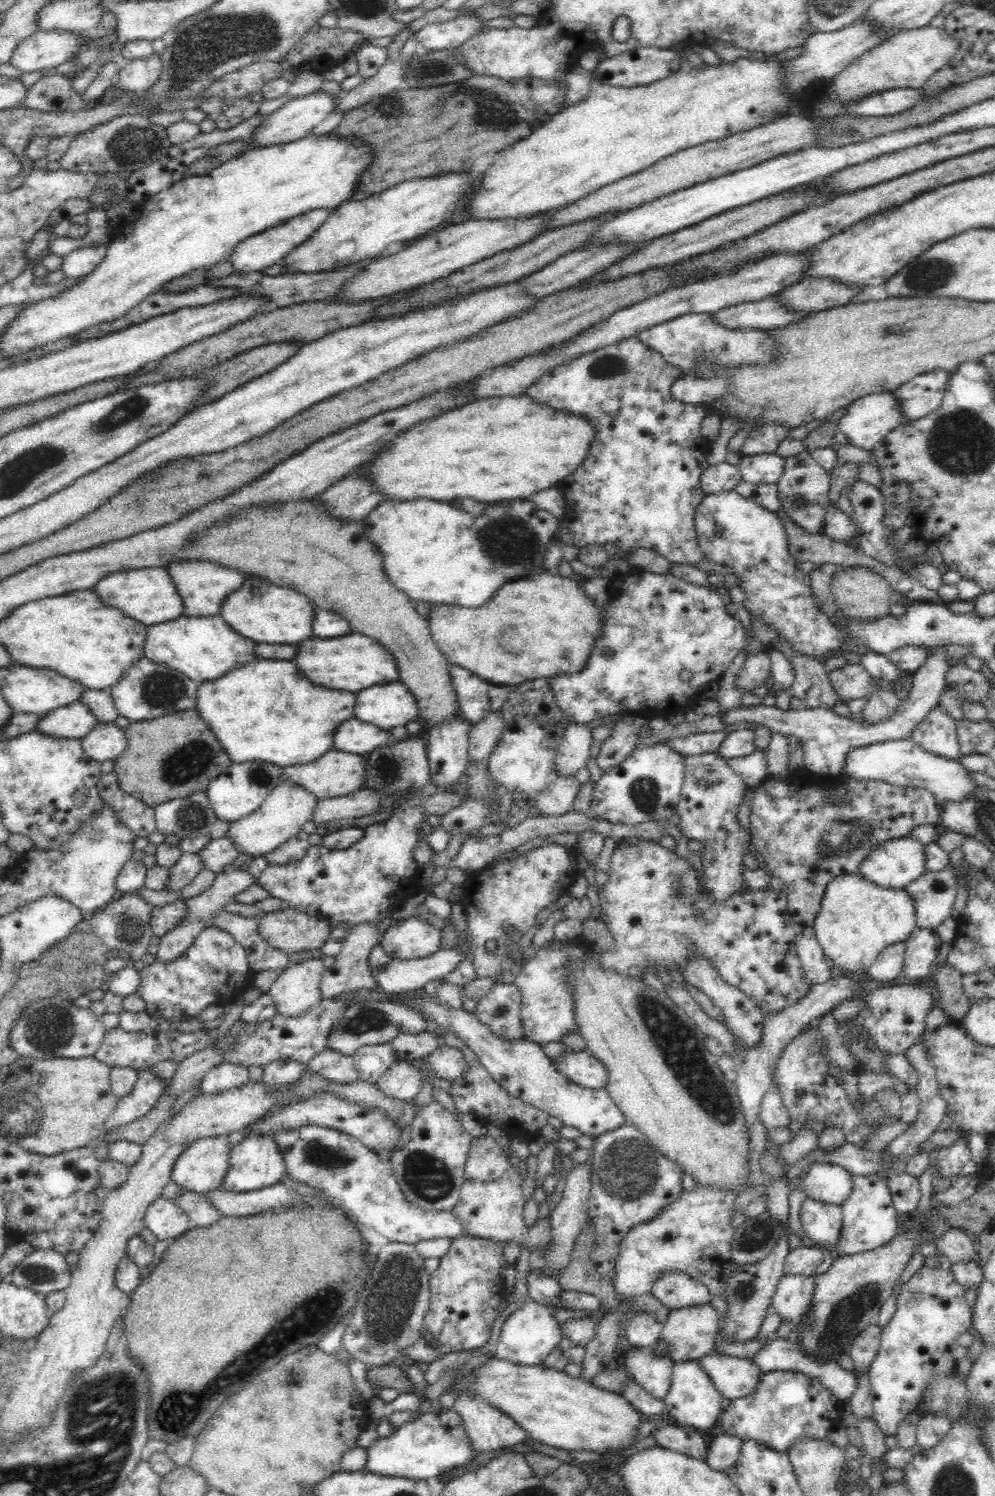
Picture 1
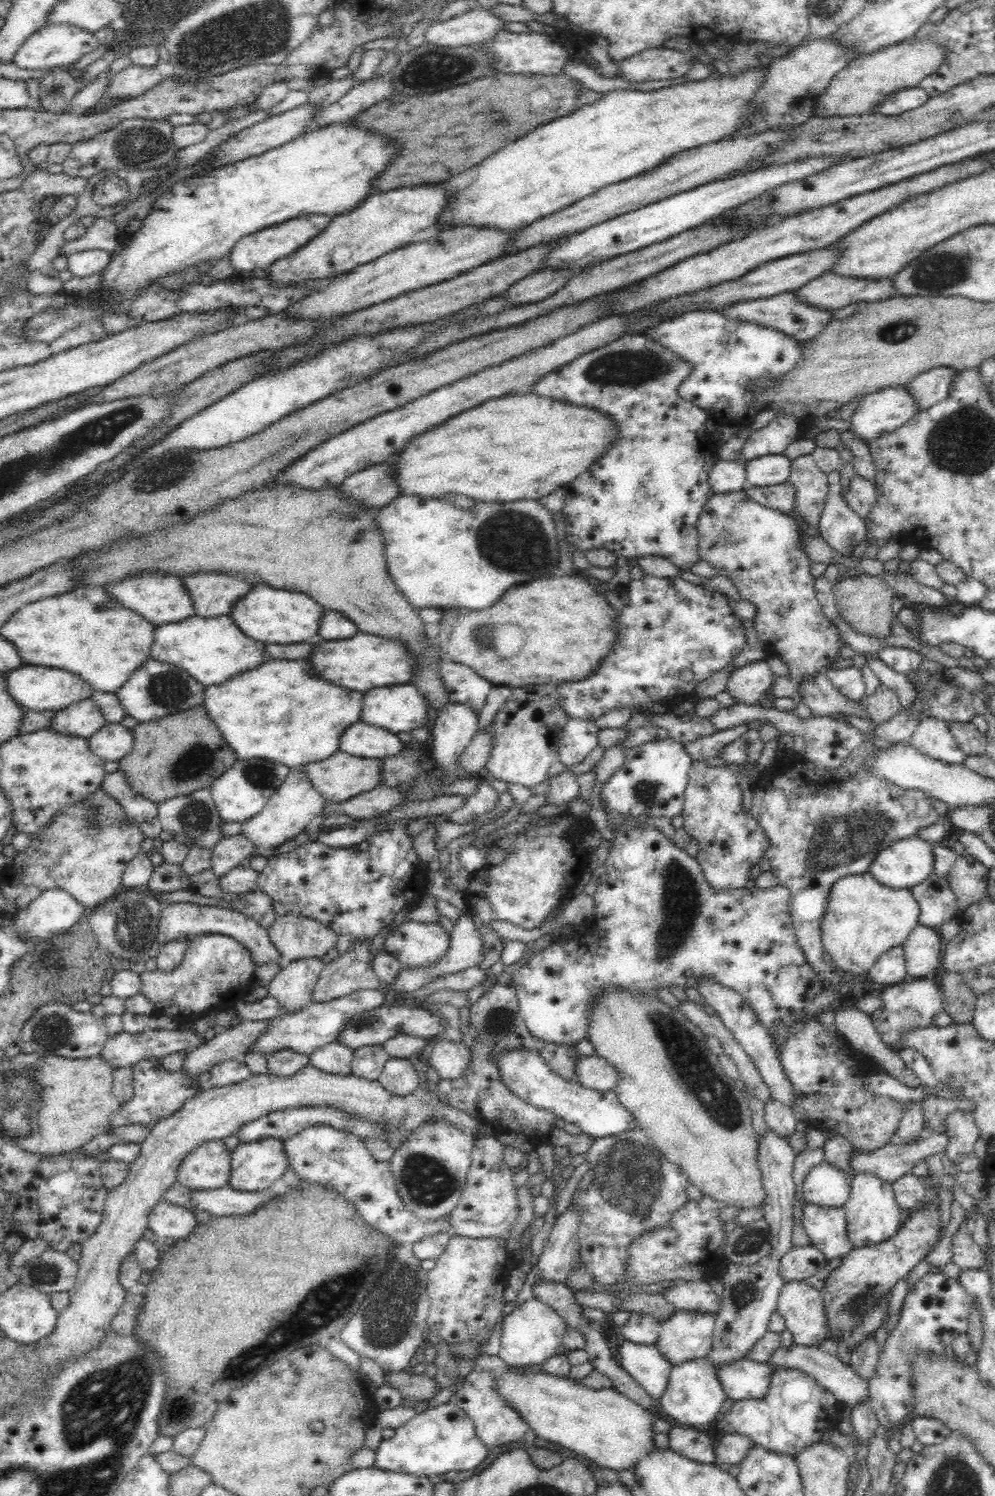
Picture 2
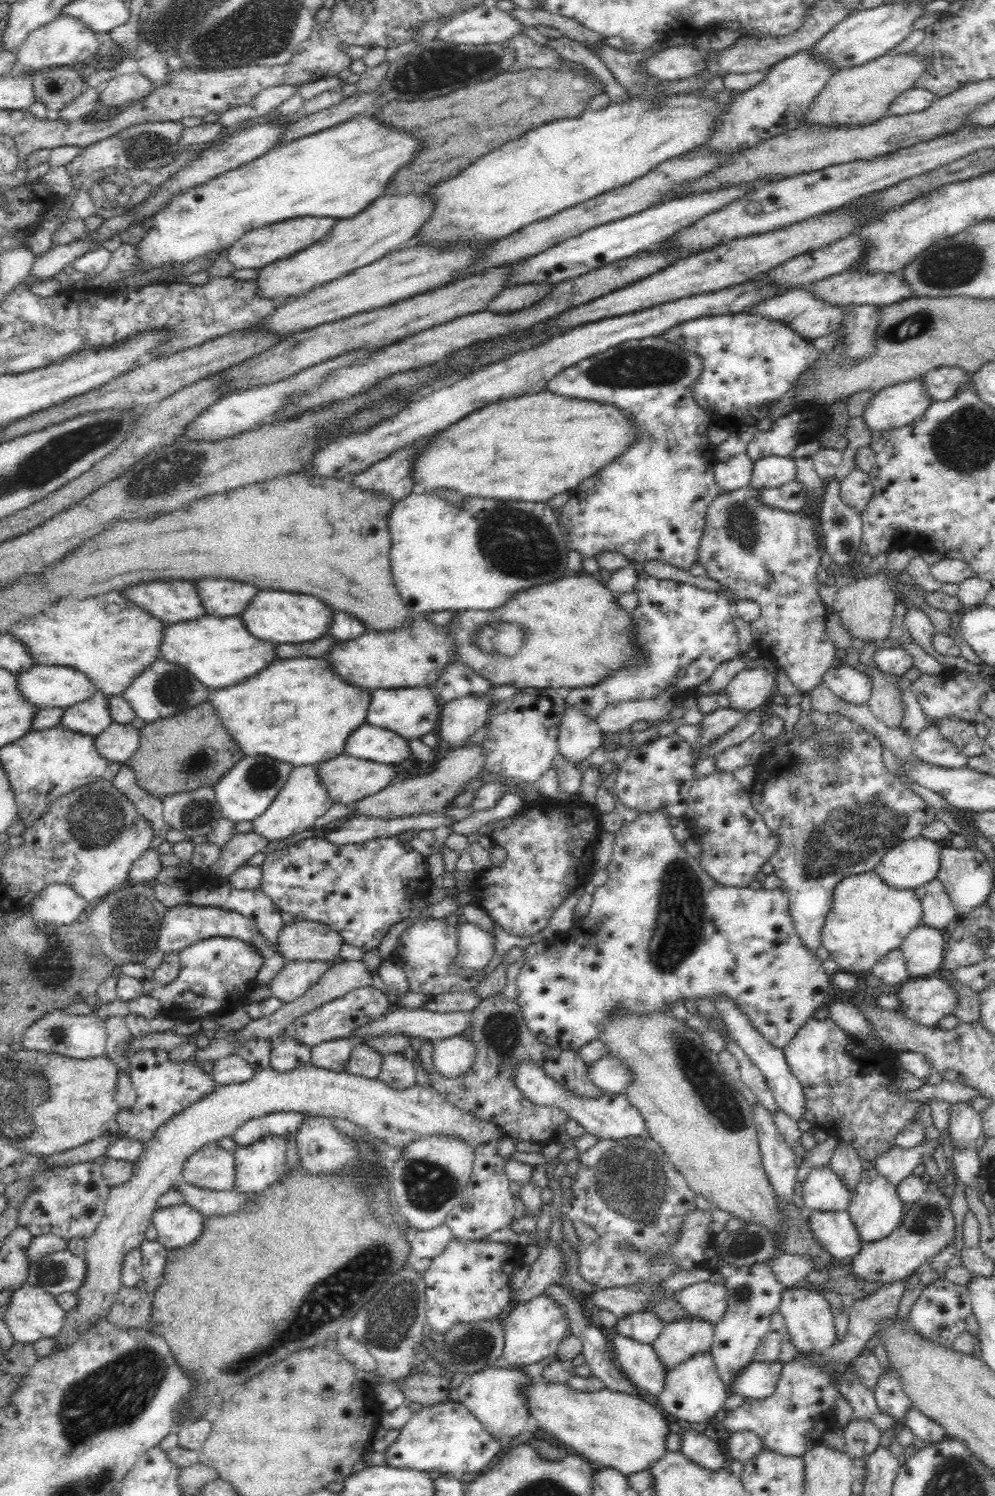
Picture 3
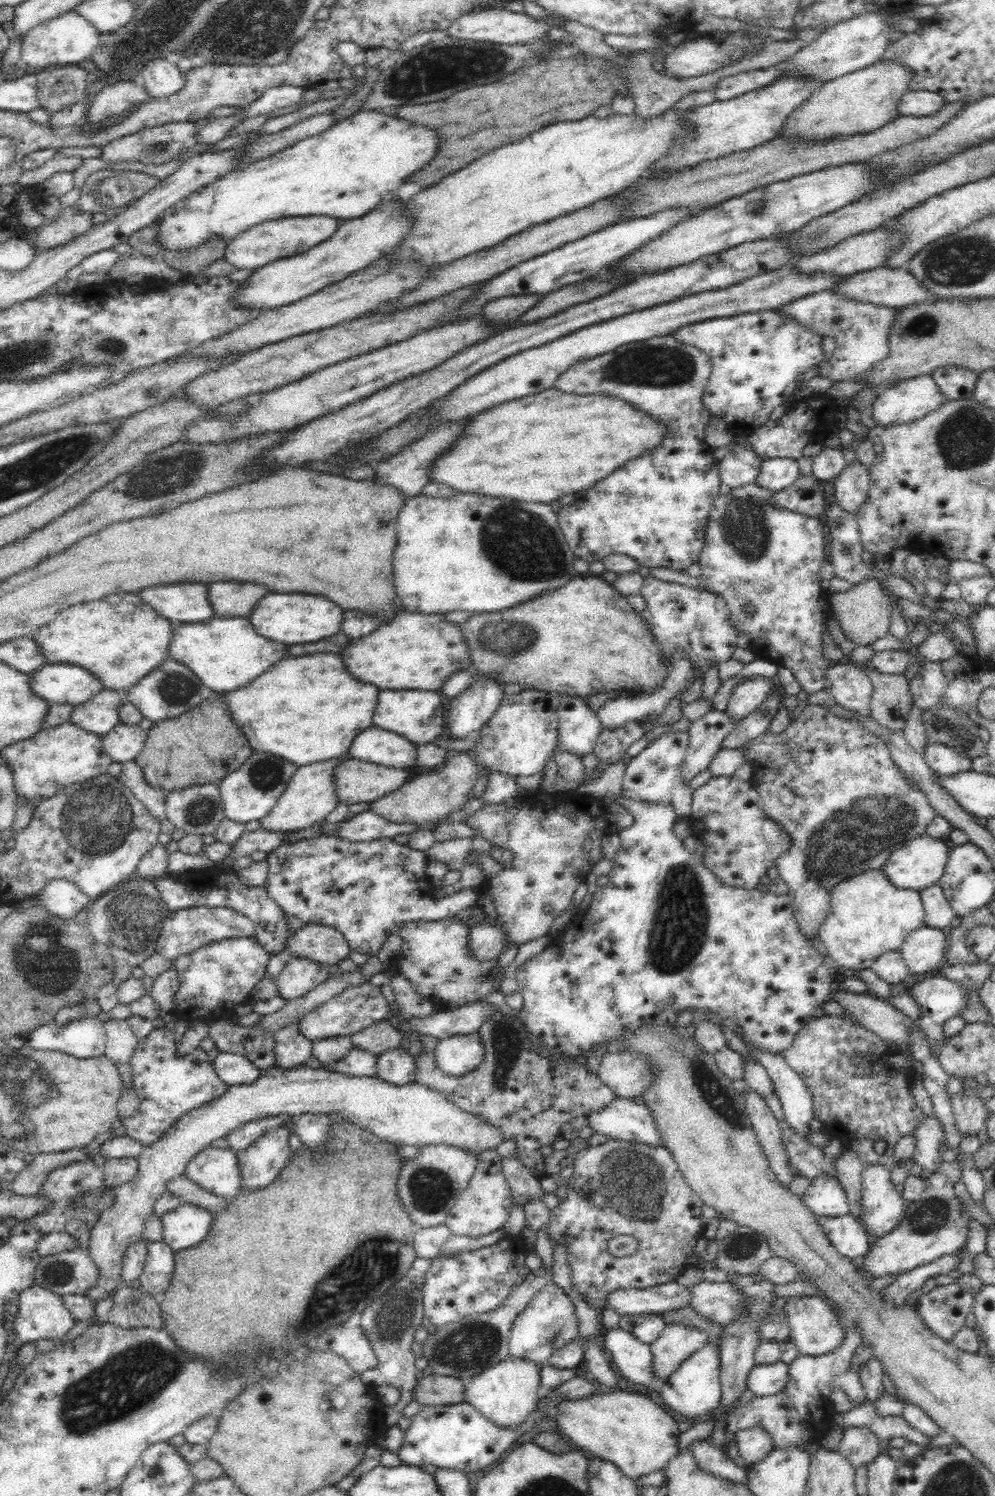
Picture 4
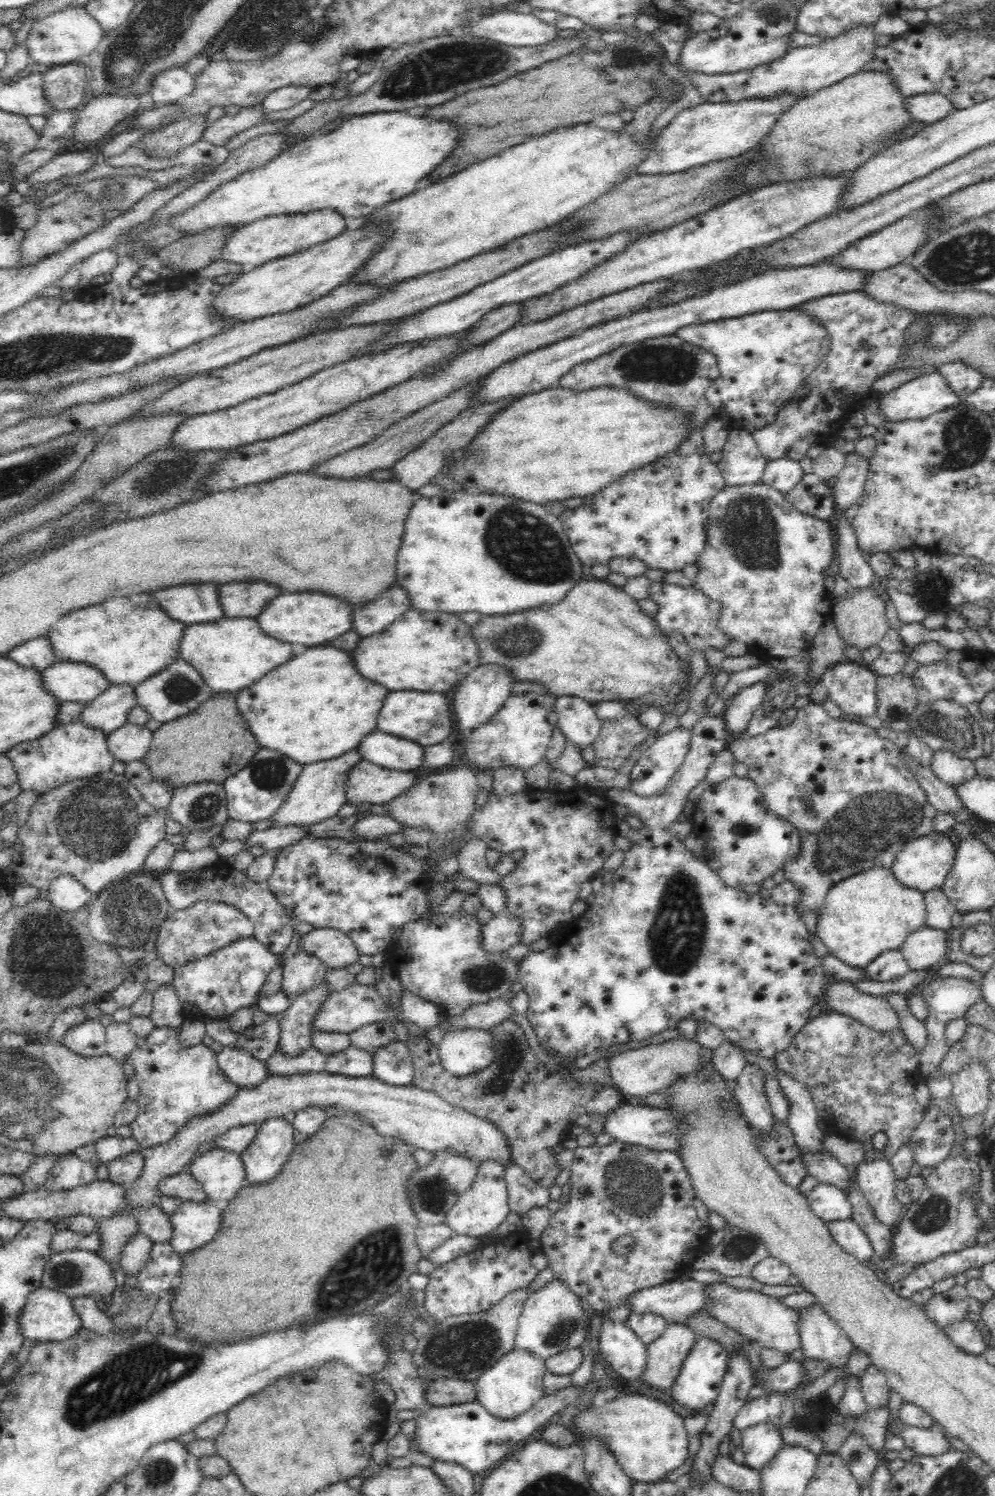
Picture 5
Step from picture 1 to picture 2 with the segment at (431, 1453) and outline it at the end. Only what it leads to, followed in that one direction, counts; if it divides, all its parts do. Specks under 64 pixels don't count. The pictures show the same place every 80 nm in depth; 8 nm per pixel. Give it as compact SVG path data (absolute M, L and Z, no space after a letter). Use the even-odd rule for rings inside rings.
M454 1402L442 1403L415 1414L408 1422L395 1428L394 1436L383 1439L374 1450L376 1469L410 1474L411 1476L432 1476L452 1474L456 1470L476 1468L490 1452L476 1437L476 1431L468 1415Z

